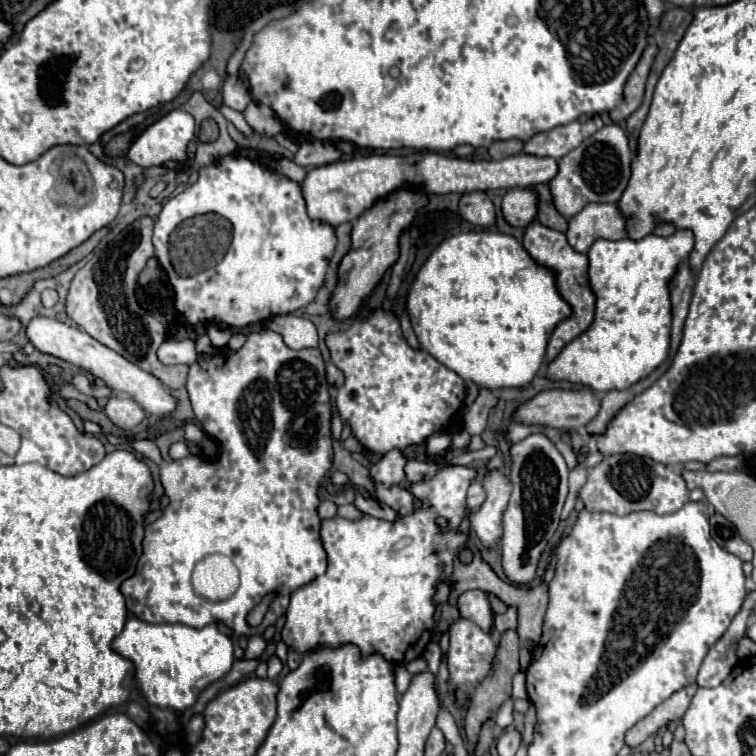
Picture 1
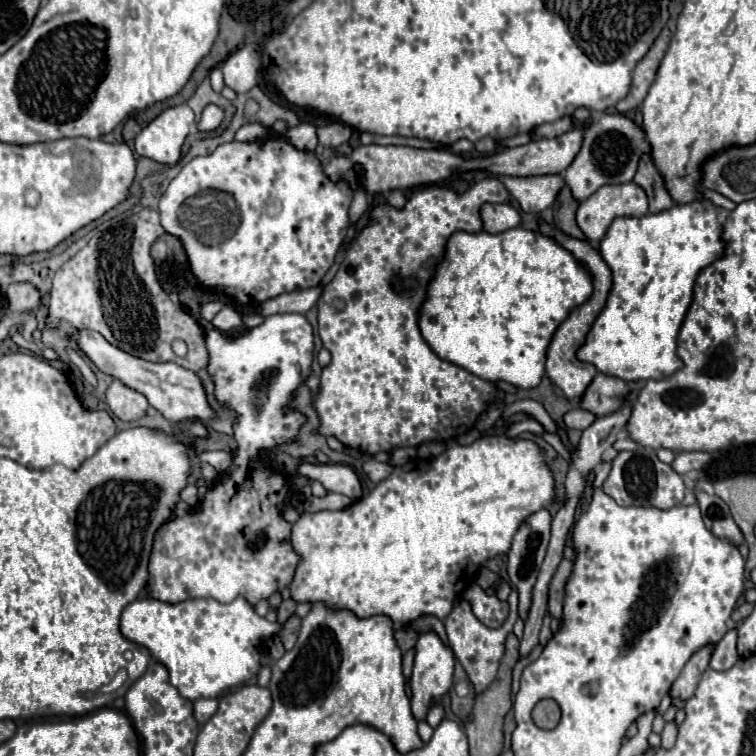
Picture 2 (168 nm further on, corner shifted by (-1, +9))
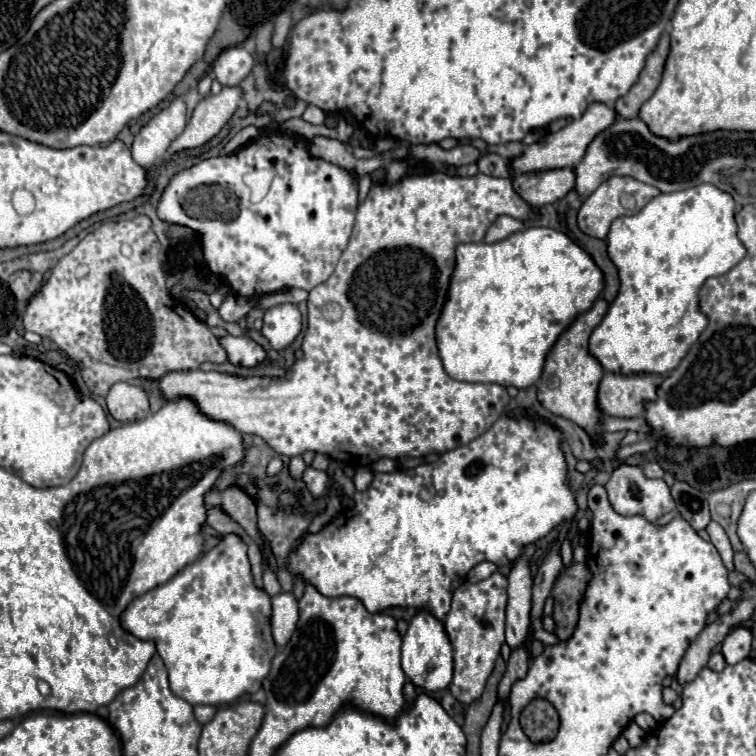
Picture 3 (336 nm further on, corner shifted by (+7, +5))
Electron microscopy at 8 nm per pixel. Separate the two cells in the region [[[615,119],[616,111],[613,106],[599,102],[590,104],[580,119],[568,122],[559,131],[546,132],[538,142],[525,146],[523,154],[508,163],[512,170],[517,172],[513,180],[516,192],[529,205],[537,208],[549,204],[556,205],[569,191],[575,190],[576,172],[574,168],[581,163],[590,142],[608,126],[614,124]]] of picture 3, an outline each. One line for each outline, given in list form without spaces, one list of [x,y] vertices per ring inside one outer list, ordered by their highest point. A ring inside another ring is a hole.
[[[605,103],[590,104],[585,109],[584,115],[580,119],[572,120],[559,131],[546,132],[543,138],[533,145],[525,146],[523,154],[515,157],[508,163],[512,170],[519,173],[528,173],[533,171],[543,171],[546,169],[561,169],[564,167],[573,167],[579,165],[584,158],[588,145],[597,135],[605,131],[608,126],[615,123],[616,111],[613,106]]]
[[[573,167],[519,173],[513,180],[516,192],[529,205],[537,208],[556,205],[569,191],[575,190],[575,185]]]

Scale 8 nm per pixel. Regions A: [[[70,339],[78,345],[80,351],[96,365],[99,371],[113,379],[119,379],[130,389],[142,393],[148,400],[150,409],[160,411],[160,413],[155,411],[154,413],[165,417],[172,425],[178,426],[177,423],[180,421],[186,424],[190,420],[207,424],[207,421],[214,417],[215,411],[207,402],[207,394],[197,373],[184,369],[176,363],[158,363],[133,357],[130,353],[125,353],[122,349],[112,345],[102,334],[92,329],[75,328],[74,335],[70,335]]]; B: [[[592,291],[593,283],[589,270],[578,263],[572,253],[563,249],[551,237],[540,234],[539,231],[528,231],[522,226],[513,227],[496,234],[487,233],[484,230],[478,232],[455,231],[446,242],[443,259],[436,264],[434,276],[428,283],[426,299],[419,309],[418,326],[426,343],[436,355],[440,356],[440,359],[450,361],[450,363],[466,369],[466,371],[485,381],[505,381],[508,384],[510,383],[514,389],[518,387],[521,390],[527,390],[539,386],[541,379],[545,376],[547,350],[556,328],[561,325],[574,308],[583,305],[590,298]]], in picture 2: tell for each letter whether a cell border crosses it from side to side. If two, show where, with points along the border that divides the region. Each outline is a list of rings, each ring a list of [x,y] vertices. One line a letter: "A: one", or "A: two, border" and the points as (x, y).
A: one
B: one

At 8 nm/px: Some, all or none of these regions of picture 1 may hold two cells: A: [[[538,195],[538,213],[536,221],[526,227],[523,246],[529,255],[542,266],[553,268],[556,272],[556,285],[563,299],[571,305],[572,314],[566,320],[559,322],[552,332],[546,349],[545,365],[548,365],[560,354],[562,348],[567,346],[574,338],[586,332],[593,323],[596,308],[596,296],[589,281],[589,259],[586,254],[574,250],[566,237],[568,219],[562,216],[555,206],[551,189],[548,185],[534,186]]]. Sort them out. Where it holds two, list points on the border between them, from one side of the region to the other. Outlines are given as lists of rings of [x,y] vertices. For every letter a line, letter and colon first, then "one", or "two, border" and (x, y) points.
A: two, border (536, 220), (551, 227), (565, 233)

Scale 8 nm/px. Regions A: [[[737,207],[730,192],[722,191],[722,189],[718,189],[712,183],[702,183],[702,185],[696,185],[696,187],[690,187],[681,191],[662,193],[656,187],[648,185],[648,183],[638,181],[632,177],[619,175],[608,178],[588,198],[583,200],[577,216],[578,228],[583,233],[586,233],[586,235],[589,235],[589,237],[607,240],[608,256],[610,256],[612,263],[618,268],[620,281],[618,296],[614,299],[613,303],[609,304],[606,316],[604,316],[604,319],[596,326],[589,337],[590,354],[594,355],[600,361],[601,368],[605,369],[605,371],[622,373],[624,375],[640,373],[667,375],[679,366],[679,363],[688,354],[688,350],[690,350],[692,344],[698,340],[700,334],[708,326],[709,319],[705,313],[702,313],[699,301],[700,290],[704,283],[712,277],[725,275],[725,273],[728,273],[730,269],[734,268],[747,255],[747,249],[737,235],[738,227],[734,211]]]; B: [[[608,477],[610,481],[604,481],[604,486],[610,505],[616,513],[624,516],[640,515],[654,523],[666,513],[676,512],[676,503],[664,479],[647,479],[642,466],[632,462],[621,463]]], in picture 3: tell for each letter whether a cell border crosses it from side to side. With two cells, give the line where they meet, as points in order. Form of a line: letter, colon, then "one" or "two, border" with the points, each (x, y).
A: two, border (661, 193), (653, 196), (636, 212), (618, 216), (609, 227), (607, 239)
B: one

